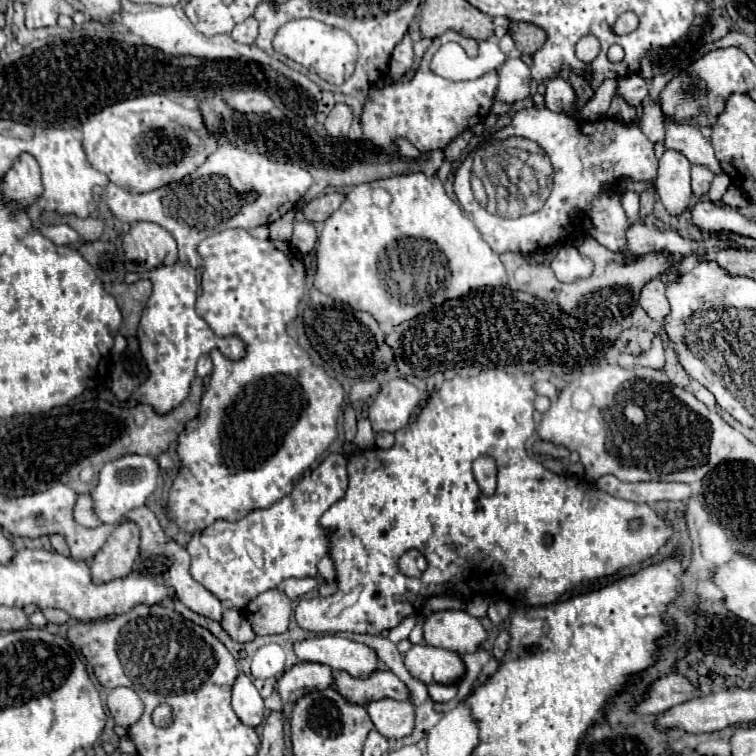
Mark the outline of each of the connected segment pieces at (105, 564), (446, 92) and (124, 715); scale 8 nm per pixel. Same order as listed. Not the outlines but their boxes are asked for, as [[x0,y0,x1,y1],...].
[[92,518,140,584],[360,30,498,152],[106,688,144,728]]

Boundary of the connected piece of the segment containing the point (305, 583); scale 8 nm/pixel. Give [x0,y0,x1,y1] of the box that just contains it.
[278,576,318,600]

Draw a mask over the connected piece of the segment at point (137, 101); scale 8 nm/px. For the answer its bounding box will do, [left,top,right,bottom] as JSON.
[82,94,216,192]

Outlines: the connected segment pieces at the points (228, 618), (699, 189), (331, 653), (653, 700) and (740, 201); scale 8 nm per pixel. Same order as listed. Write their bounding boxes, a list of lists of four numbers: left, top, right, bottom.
[[222,610,256,642],[692,166,714,198],[294,634,380,678],[636,674,698,716],[720,188,749,208]]

